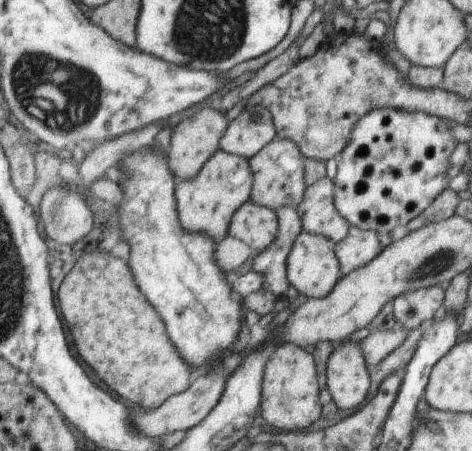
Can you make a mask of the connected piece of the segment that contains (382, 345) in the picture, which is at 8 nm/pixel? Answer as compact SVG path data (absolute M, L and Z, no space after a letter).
M399 326L389 330L373 331L362 342L362 350L369 366L377 366L395 348L405 342L407 331Z

